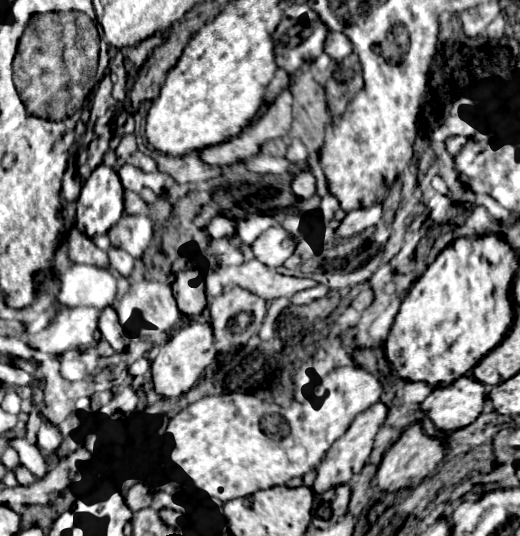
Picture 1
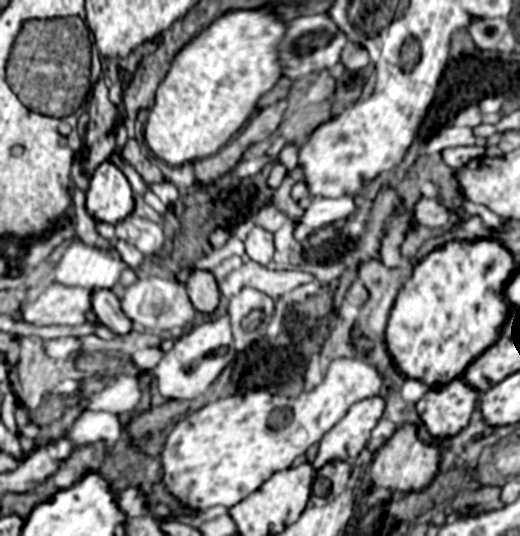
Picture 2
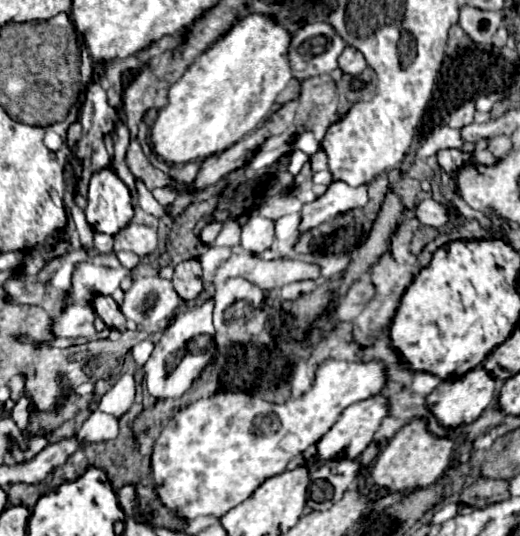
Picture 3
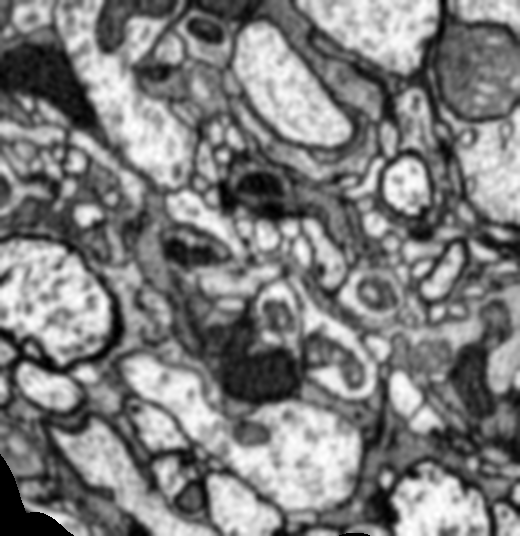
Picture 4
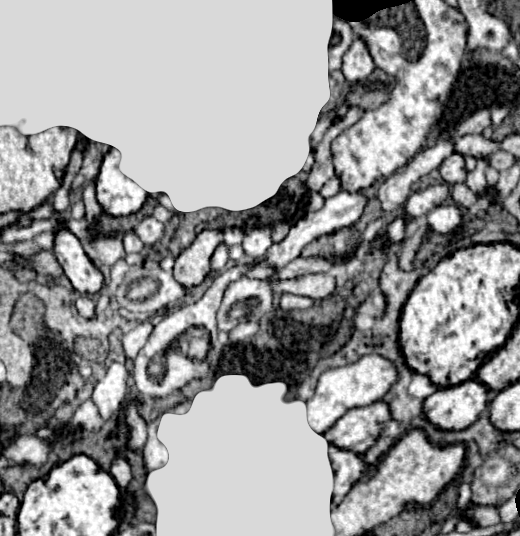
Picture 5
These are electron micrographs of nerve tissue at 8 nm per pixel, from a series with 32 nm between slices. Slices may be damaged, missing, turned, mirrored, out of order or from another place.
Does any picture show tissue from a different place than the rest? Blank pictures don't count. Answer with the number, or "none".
none

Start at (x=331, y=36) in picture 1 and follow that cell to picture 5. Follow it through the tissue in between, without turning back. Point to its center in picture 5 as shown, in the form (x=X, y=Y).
(x=358, y=66)

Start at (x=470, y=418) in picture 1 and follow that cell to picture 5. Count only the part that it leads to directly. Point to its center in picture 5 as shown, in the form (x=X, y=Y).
(x=456, y=409)

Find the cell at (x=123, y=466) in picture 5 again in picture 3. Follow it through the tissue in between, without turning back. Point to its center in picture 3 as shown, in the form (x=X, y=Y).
(x=127, y=495)

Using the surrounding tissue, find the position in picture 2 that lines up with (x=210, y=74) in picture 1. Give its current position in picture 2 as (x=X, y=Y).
(x=199, y=85)

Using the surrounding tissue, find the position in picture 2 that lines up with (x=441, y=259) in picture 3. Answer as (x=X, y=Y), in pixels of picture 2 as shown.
(x=437, y=260)

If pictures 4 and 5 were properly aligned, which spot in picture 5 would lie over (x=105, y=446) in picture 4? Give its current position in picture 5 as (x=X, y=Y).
(x=406, y=460)

